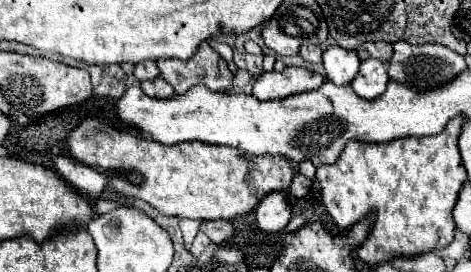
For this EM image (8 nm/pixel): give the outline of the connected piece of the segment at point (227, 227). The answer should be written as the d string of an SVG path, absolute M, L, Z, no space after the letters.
M202 221L200 233L210 237L212 243L224 243L232 233L232 225L228 221Z

